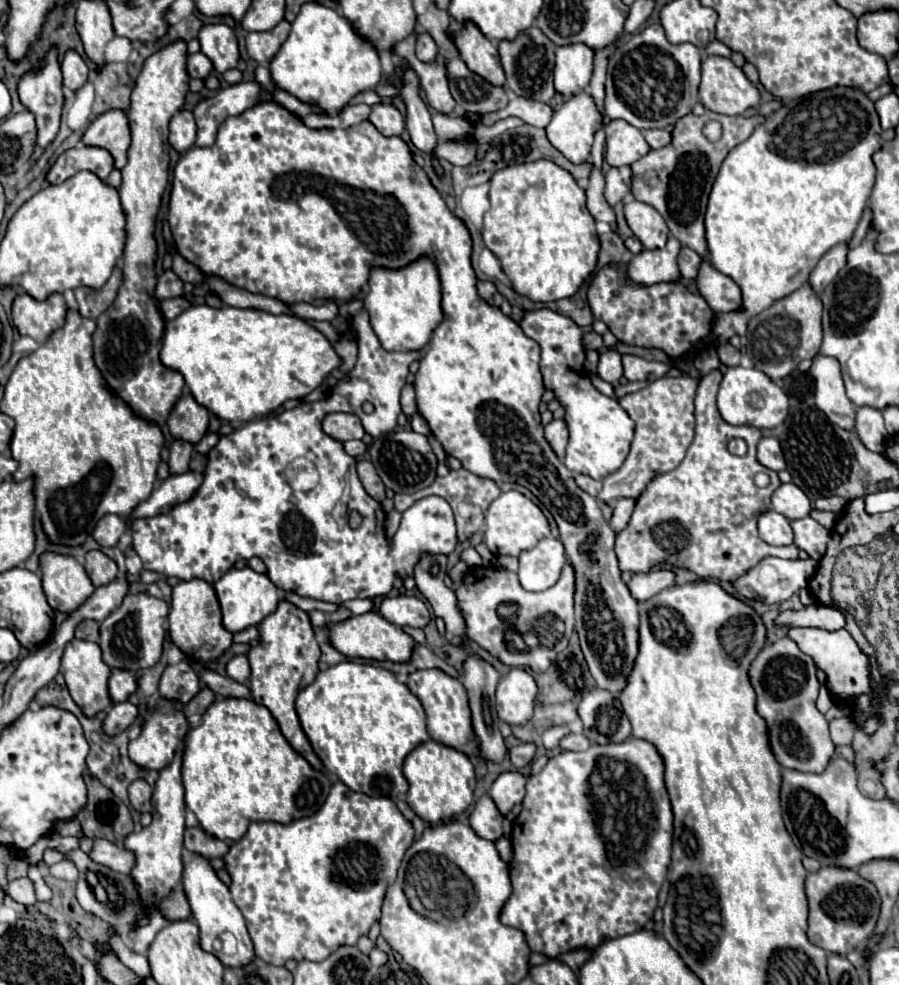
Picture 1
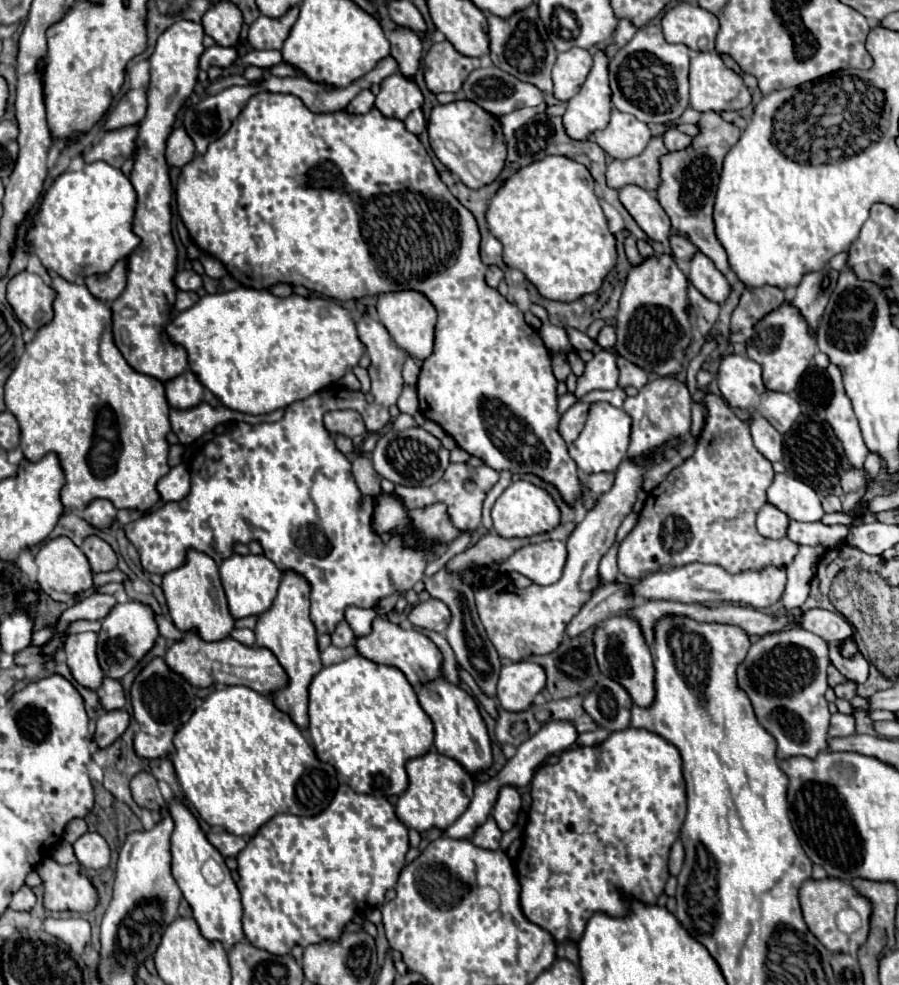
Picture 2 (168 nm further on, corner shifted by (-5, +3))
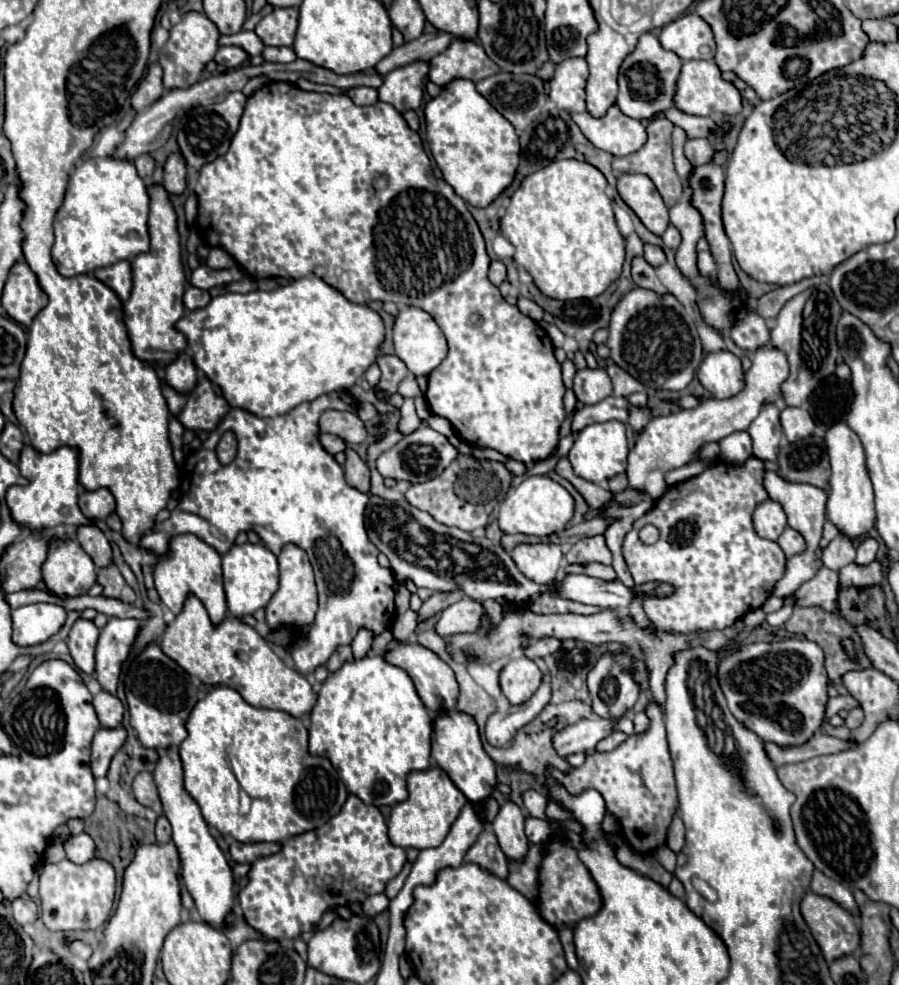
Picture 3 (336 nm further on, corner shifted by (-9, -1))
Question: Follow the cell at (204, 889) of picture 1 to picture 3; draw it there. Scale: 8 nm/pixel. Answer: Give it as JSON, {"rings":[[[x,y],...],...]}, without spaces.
{"rings":[[[169,747],[157,761],[155,771],[153,771],[159,797],[163,803],[163,813],[169,819],[173,827],[173,841],[179,849],[181,855],[181,869],[183,869],[183,881],[195,899],[195,907],[199,911],[199,917],[205,923],[211,923],[215,927],[225,925],[227,913],[233,911],[235,905],[235,895],[233,895],[233,873],[225,861],[223,851],[219,849],[217,841],[211,837],[209,827],[199,811],[199,805],[195,799],[185,791],[183,787],[183,767],[179,761],[177,749]]]}

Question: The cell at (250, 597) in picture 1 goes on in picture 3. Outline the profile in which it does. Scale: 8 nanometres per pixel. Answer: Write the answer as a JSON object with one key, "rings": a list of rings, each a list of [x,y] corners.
{"rings":[[[243,543],[233,545],[223,555],[223,585],[227,597],[227,609],[235,617],[245,617],[261,607],[267,607],[269,599],[279,587],[277,557],[265,547],[265,543]]]}

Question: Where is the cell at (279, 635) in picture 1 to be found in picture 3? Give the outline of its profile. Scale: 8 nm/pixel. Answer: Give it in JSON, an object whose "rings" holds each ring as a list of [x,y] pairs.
{"rings":[[[285,545],[279,553],[279,573],[281,573],[281,581],[279,581],[279,589],[273,595],[273,599],[267,605],[267,625],[271,629],[281,627],[281,625],[291,625],[297,629],[299,635],[305,635],[309,625],[313,623],[315,611],[317,611],[317,589],[315,589],[315,581],[313,581],[313,569],[309,563],[307,553],[297,547],[297,545]]]}

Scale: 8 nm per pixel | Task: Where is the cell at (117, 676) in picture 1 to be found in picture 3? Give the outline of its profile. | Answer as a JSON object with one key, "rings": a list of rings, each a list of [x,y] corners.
{"rings":[[[101,691],[93,697],[93,707],[95,707],[95,713],[101,721],[101,727],[105,729],[113,729],[113,727],[119,727],[121,725],[121,719],[123,719],[123,703],[107,693],[107,691]]]}

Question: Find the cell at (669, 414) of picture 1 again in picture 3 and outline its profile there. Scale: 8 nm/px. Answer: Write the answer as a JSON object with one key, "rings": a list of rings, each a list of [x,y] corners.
{"rings":[[[631,407],[629,409],[629,425],[633,427],[633,431],[643,431],[643,427],[649,423],[651,419],[651,411],[649,407]]]}

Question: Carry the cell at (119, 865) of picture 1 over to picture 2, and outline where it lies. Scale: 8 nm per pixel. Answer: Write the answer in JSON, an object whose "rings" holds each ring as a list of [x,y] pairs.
{"rings":[[[85,833],[75,841],[75,855],[87,869],[103,869],[109,865],[111,849],[99,833]]]}

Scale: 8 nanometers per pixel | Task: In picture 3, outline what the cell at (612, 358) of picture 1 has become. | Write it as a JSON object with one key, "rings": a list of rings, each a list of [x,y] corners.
{"rings":[[[583,369],[575,375],[573,391],[583,405],[595,405],[609,397],[613,387],[605,369]]]}

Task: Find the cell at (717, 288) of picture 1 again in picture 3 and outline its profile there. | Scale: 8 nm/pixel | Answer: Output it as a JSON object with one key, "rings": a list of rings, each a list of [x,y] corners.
{"rings":[[[699,251],[697,267],[699,267],[701,275],[705,275],[705,277],[709,277],[709,279],[715,281],[715,277],[717,277],[717,265],[715,265],[715,259],[713,259],[711,251]]]}

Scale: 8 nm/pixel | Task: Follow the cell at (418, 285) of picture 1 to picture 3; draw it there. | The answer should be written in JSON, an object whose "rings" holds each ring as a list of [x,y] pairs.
{"rings":[[[407,307],[395,317],[395,327],[393,327],[393,343],[395,343],[395,355],[407,365],[409,373],[415,377],[429,377],[429,373],[447,357],[447,341],[437,327],[435,319],[417,309],[417,307]]]}

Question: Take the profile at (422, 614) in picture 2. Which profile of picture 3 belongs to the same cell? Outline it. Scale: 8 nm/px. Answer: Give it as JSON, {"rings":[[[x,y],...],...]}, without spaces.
{"rings":[[[463,597],[441,613],[437,633],[441,637],[449,637],[455,633],[471,633],[481,629],[481,623],[485,623],[485,607],[481,607],[479,601]]]}

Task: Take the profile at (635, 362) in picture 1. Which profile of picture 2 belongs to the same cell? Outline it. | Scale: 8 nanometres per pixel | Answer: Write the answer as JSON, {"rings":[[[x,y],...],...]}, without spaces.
{"rings":[[[625,357],[617,359],[619,365],[619,387],[627,387],[633,385],[637,389],[641,389],[647,383],[647,371],[637,367],[635,363],[629,363]]]}

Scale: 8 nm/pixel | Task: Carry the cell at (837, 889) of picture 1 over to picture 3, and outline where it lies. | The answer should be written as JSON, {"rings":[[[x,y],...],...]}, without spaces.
{"rings":[[[809,891],[801,901],[801,915],[827,961],[851,955],[857,949],[861,935],[855,919],[835,901]]]}

